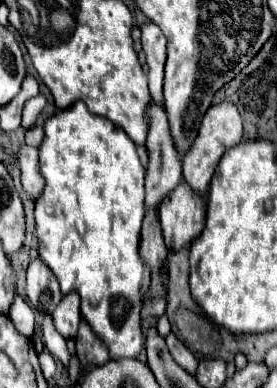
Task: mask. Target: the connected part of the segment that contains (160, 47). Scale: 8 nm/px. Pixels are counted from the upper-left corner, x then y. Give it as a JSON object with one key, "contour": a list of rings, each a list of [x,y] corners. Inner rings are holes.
{"contour":[[[145,22],[141,24],[141,44],[147,56],[149,66],[149,90],[159,104],[163,104],[163,68],[167,58],[167,40],[163,40],[163,32],[159,32],[157,24]]]}

